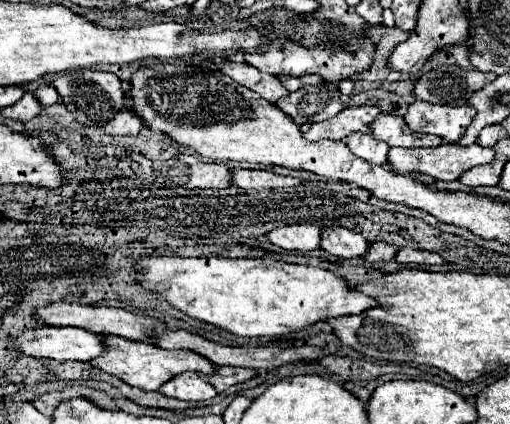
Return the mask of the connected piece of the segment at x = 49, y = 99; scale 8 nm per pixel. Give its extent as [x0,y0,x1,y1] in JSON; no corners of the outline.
[35,85,59,105]

